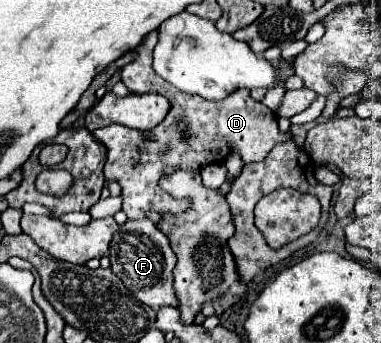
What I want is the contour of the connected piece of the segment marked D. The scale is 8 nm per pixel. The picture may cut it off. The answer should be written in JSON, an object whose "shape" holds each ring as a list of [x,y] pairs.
{"shape":[[[152,31],[144,43],[138,47],[138,57],[130,65],[122,69],[122,83],[130,89],[130,93],[158,93],[168,97],[170,111],[164,121],[150,131],[128,129],[120,123],[110,123],[92,131],[92,135],[102,141],[108,149],[108,159],[104,165],[106,181],[116,181],[122,187],[122,211],[128,219],[140,221],[148,217],[148,211],[156,213],[184,213],[190,209],[190,199],[174,199],[160,195],[160,187],[156,183],[158,177],[164,175],[164,169],[174,165],[182,169],[200,169],[214,161],[228,157],[230,153],[240,153],[244,163],[264,161],[266,155],[278,143],[292,141],[292,131],[280,131],[276,115],[264,105],[250,99],[250,93],[238,91],[226,101],[202,101],[198,95],[182,93],[174,89],[170,83],[162,81],[152,69],[152,51],[158,41],[158,31]]]}

